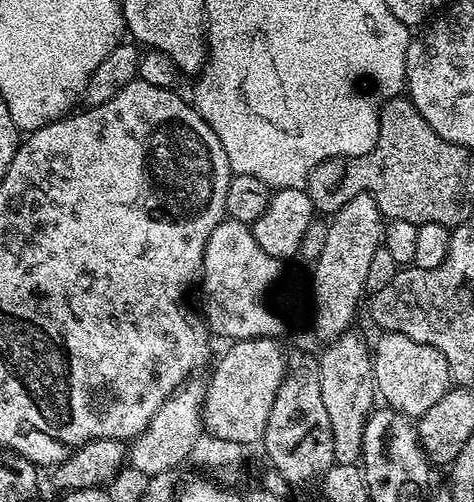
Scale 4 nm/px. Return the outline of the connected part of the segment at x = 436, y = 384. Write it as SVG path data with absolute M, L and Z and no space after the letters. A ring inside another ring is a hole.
M387 330L376 344L373 344L371 375L375 390L386 407L405 416L421 418L437 398L447 393L453 381L445 354L425 342L417 342L402 330ZM384 335L384 336L383 336Z

